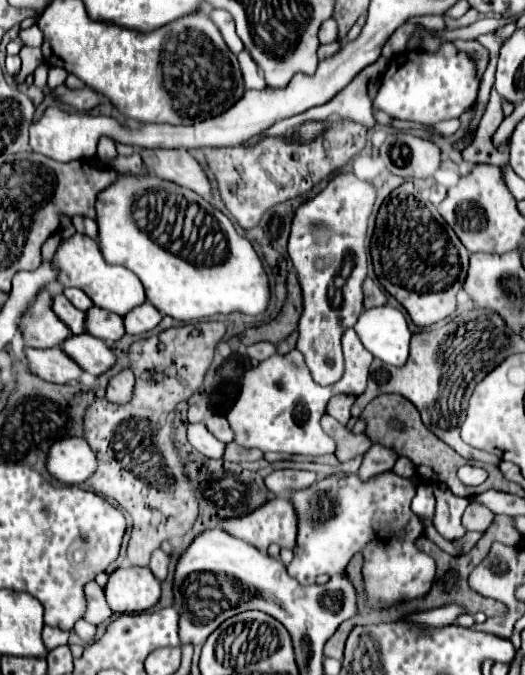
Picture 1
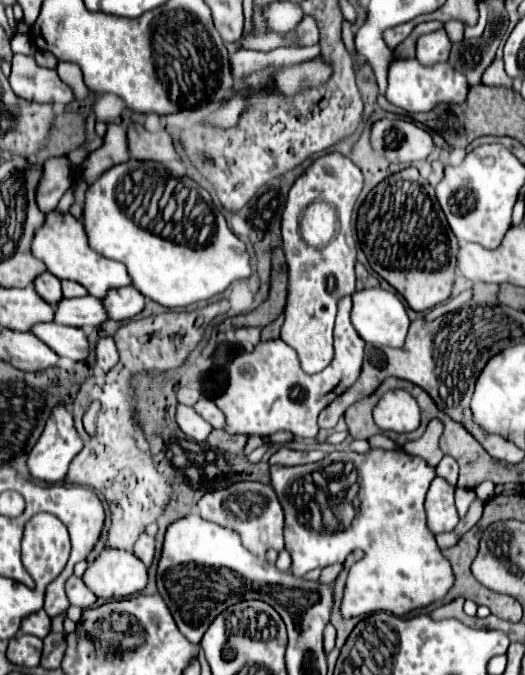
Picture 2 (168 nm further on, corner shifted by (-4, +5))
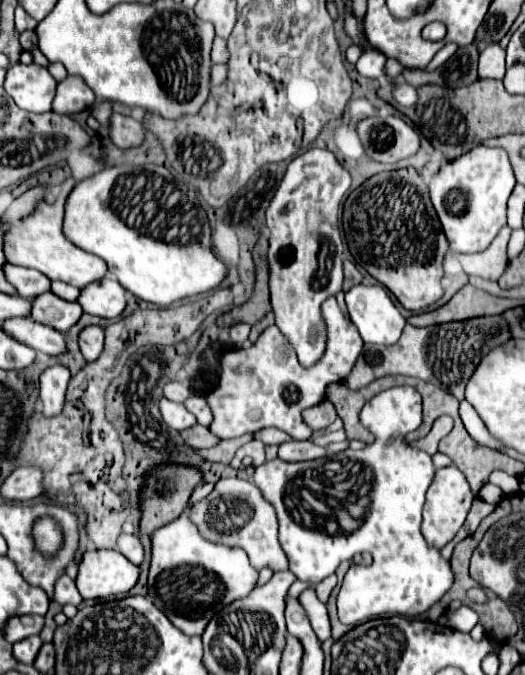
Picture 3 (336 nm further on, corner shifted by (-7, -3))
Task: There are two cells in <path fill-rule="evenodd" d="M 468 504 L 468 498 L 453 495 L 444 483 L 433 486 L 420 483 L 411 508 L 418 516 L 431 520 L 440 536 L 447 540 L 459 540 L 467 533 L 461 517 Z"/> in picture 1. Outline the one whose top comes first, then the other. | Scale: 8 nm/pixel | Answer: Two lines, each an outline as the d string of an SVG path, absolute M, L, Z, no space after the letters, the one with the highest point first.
M423 483L417 486L416 495L414 499L412 499L411 508L418 516L426 517L427 520L433 520L436 501L432 486Z
M444 483L433 484L432 489L436 501L432 526L447 540L463 538L467 530L461 522L461 517L469 504L468 498L453 495Z

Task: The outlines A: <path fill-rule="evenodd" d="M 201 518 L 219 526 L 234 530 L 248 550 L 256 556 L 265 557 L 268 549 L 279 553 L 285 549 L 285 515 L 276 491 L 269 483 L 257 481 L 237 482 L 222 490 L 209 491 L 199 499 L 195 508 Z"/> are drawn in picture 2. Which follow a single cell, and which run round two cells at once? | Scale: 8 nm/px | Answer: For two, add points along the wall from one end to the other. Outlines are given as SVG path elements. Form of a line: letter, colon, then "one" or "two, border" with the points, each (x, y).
A: one

